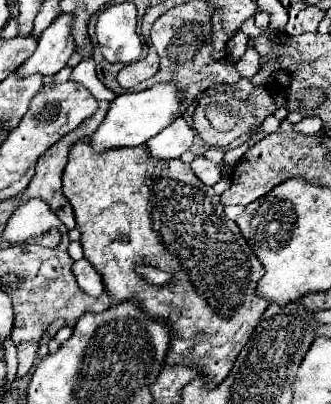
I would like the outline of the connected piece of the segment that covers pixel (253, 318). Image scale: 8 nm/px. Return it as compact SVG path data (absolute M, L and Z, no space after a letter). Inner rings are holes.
M88 138L76 142L72 148L70 148L70 154L68 154L68 164L64 168L64 174L62 174L62 184L64 184L64 196L66 200L72 204L74 208L74 216L76 216L76 224L78 224L78 230L82 232L82 248L84 248L84 258L88 262L94 264L94 268L102 274L102 280L106 282L106 290L108 294L112 296L112 300L120 302L120 300L128 300L128 298L136 298L140 302L140 306L144 308L146 314L150 316L156 316L156 318L164 318L168 320L168 324L172 326L172 346L168 348L168 358L166 362L168 364L190 364L190 366L198 366L214 384L220 384L228 372L232 370L234 366L234 360L236 356L240 354L240 350L244 348L244 344L248 342L248 338L252 336L252 330L256 328L260 316L264 314L264 310L268 308L268 300L264 302L264 298L260 298L256 294L256 284L258 280L264 276L264 266L260 264L260 260L256 258L256 254L252 252L252 248L248 246L248 242L244 240L244 236L240 234L240 228L236 222L232 220L226 220L226 214L224 214L224 206L220 202L220 196L214 192L212 186L206 186L202 184L196 174L192 174L192 168L188 164L184 164L180 158L178 160L156 160L150 156L150 150L148 146L134 146L134 148L110 148L110 150L104 150L104 152L96 152L90 144ZM120 234L126 234L128 236L128 242L120 242L118 236ZM136 262L144 262L144 264L150 264L150 266L156 266L164 272L170 272L174 276L174 282L168 284L168 286L152 286L152 284L146 284L136 272L134 272L134 266Z

